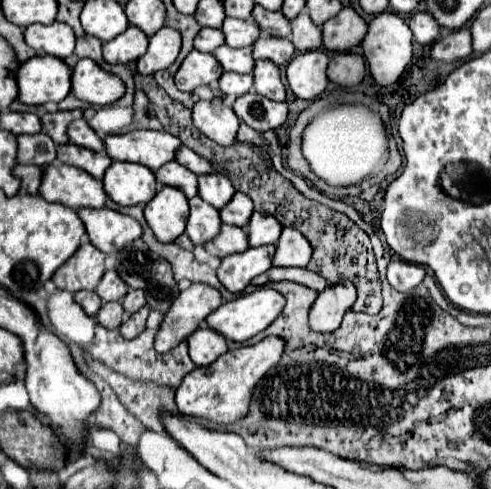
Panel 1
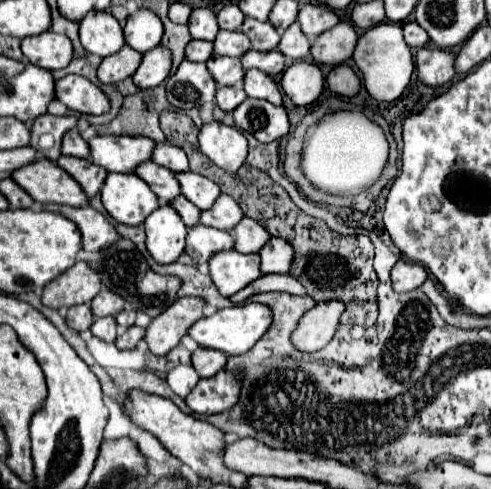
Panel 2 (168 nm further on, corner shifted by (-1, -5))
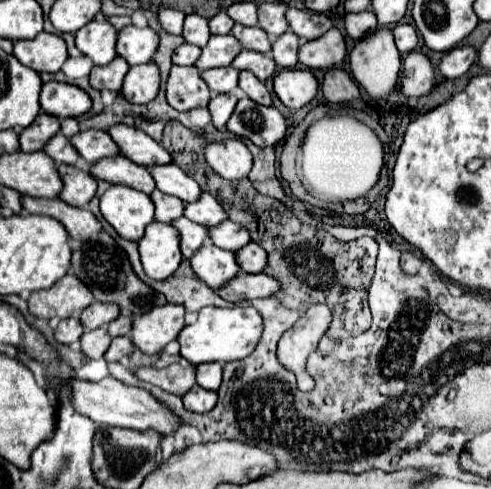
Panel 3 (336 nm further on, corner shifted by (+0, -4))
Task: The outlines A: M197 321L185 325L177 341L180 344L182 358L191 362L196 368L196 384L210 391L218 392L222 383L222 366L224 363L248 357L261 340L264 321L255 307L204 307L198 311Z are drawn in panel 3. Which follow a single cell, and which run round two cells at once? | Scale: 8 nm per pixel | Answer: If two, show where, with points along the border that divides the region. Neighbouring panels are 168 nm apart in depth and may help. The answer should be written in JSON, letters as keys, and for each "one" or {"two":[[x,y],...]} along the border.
{"A":{"two":[[222,365],[218,361],[212,361],[194,366]]}}

